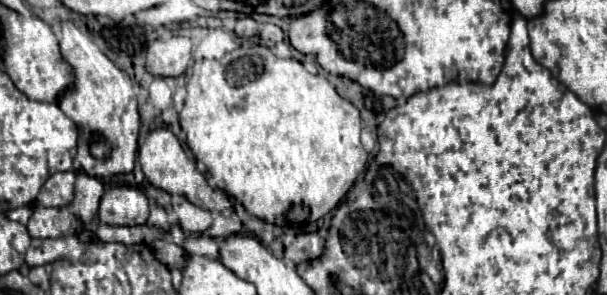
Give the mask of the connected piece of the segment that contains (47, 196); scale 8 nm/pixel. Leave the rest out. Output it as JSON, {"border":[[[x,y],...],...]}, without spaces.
{"border":[[[58,172],[46,178],[36,200],[40,200],[40,206],[48,206],[48,208],[68,206],[74,200],[74,174]]]}

